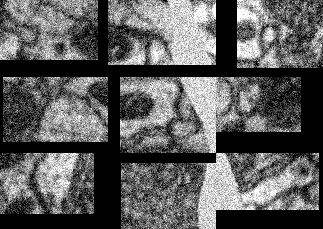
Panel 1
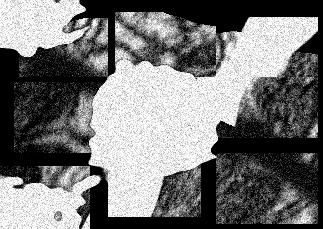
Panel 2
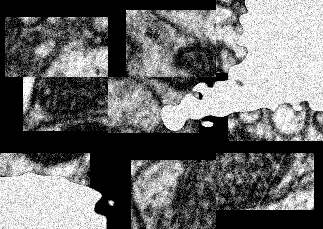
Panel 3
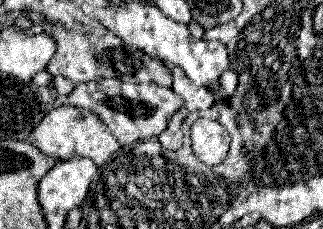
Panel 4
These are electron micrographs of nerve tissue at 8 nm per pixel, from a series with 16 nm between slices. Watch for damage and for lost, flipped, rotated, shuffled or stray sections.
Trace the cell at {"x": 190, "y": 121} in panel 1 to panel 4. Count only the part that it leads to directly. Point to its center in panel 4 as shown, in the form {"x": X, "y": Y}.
{"x": 172, "y": 140}

